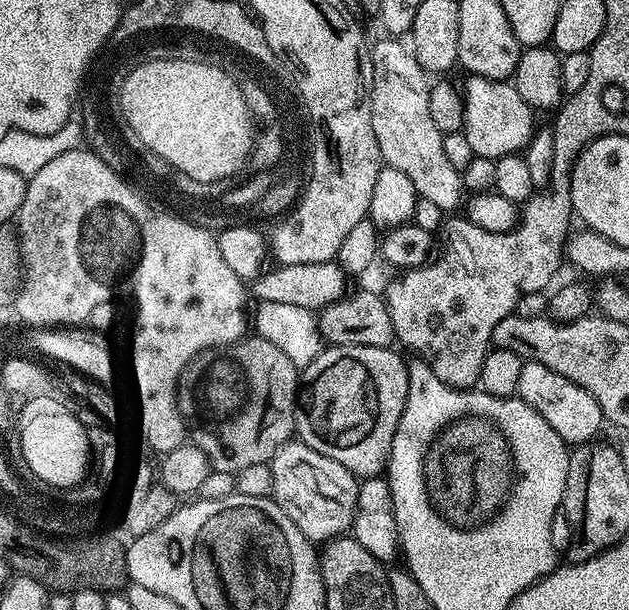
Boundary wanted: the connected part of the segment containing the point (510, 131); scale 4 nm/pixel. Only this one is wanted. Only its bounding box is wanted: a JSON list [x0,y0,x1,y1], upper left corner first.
[462,76,537,158]

